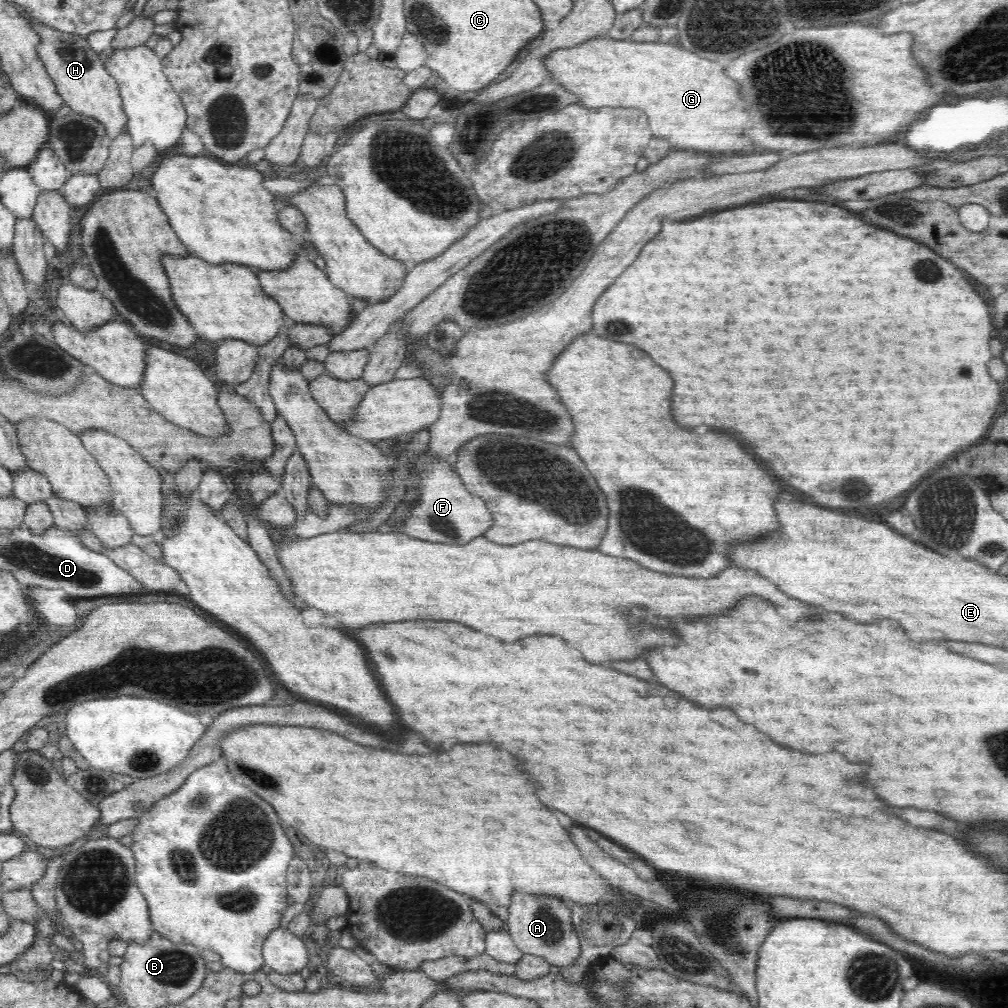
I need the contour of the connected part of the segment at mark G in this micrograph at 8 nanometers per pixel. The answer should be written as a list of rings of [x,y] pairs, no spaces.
[[[607,35],[593,36],[576,46],[560,47],[559,49],[552,51],[547,57],[543,58],[543,65],[544,68],[548,69],[550,76],[549,80],[557,80],[557,82],[559,82],[568,92],[575,94],[578,97],[579,104],[584,106],[584,108],[628,107],[643,110],[647,114],[654,137],[672,138],[672,142],[669,140],[672,151],[692,150],[708,153],[710,155],[732,154],[732,152],[738,152],[738,150],[746,150],[746,152],[750,152],[752,146],[756,146],[756,144],[752,144],[752,140],[748,140],[748,138],[742,136],[742,130],[744,130],[744,128],[750,128],[752,122],[750,122],[750,116],[744,112],[744,108],[742,108],[742,106],[738,104],[738,100],[736,100],[738,94],[740,94],[740,92],[738,92],[738,84],[732,82],[732,78],[724,76],[724,74],[722,74],[722,68],[720,68],[716,62],[710,62],[710,60],[698,58],[696,54],[686,52],[686,50],[674,46],[674,44],[678,44],[678,40],[668,43],[662,43],[661,41],[651,43],[636,42],[630,39],[614,40]]]

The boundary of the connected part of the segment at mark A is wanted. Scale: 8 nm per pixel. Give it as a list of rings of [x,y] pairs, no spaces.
[[[522,892],[512,894],[505,922],[510,936],[522,953],[538,955],[542,960],[547,960],[550,966],[559,967],[572,964],[577,959],[581,946],[573,925],[572,911],[566,904],[554,896],[528,896]]]

